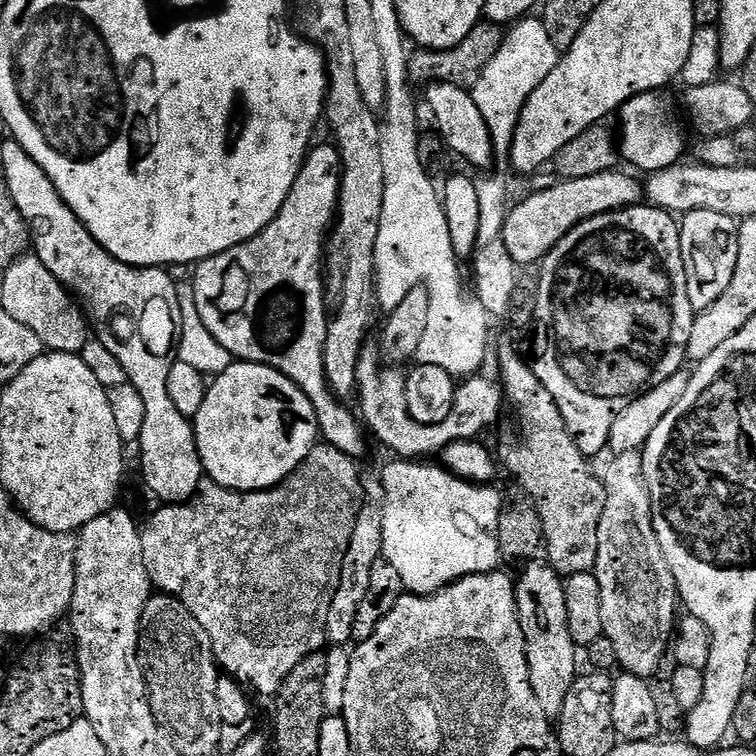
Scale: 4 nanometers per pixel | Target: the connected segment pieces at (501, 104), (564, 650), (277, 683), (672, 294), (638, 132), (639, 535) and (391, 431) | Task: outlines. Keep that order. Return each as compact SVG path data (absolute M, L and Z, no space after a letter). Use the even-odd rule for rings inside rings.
M525 18L507 29L502 50L490 58L490 66L486 66L478 82L470 89L474 102L478 102L478 110L482 110L482 118L486 118L486 126L492 131L492 147L496 150L511 149L512 135L516 132L530 94L534 94L534 90L546 82L550 70L554 70L560 61L561 53L554 42L550 42L543 19L532 19Z
M532 562L525 568L528 569L521 574L520 580L518 576L515 586L516 605L528 654L530 686L534 686L534 694L538 694L542 711L549 718L558 718L562 714L566 694L570 694L578 675L576 669L578 646L570 634L568 625L564 580L547 562Z
M323 442L317 443L312 453L290 473L281 484L273 488L263 488L261 492L235 492L229 488L218 486L218 482L210 479L200 481L198 490L183 504L164 504L143 525L142 556L146 562L148 577L152 579L153 589L165 596L180 600L198 618L198 626L206 630L216 655L216 663L220 665L223 675L231 676L245 688L260 696L275 697L280 691L282 682L286 682L286 674L302 662L310 654L321 651L328 644L326 638L326 620L330 618L330 608L334 602L335 591L338 590L338 578L342 574L342 562L346 558L346 550L350 546L351 535L354 534L355 523L358 522L360 506L364 501L361 484L361 469L356 469L357 461L351 456L342 454L334 446Z
M637 206L635 208L619 208L616 212L607 212L601 216L595 216L589 220L583 220L574 230L570 230L550 250L539 265L538 271L544 275L544 292L540 292L540 332L544 332L544 344L548 340L556 340L560 344L560 352L564 356L559 358L534 358L531 366L534 374L538 374L538 380L546 390L550 390L550 398L558 406L578 450L589 458L595 458L600 451L608 448L608 439L612 437L612 427L618 414L630 406L630 402L637 400L642 394L654 390L654 386L662 386L666 378L678 374L685 367L688 360L688 343L690 342L690 330L694 330L696 312L690 306L690 294L686 282L686 266L682 258L682 242L680 241L680 225L673 213L665 212L663 208L655 206Z
M663 91L643 92L630 98L619 109L620 128L618 127L618 147L625 161L629 160L644 174L651 174L681 163L684 152L684 128L676 108L664 97Z
M627 452L621 456L613 455L611 459L612 465L609 466L608 473L603 473L602 476L608 501L598 528L598 558L594 569L598 586L602 586L604 595L603 636L614 642L614 650L618 650L618 665L627 675L652 678L661 671L660 663L663 662L664 655L669 655L674 639L678 623L678 591L674 572L670 570L670 562L666 562L666 554L662 554L662 542L658 542L658 534L654 530L652 499L644 477L643 455L640 452Z
M372 346L365 347L356 367L356 387L360 396L359 415L363 423L389 448L397 452L400 458L428 458L431 452L443 453L446 446L459 440L475 440L483 428L488 428L500 416L502 408L502 392L495 383L484 388L484 394L466 394L464 387L457 387L454 398L454 410L450 410L450 418L446 422L438 422L434 426L426 426L414 422L406 410L406 394L404 393L405 373L392 366L382 365L382 356ZM364 415L364 416L363 416ZM372 427L372 428L371 428Z

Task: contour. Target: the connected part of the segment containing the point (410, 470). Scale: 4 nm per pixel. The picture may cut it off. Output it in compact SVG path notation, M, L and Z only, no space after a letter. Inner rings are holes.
M396 462L388 464L379 473L385 486L385 518L387 523L382 530L383 559L398 570L405 589L409 593L430 596L439 588L445 588L464 576L479 572L491 572L501 563L500 514L502 503L495 487L473 484L461 480L443 466L428 464L432 462Z

